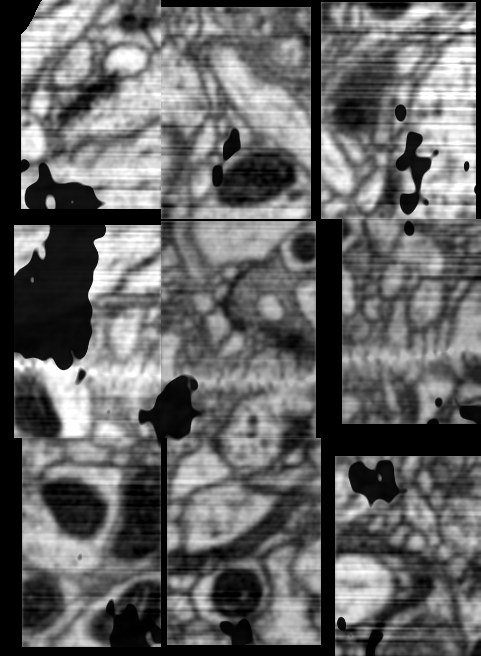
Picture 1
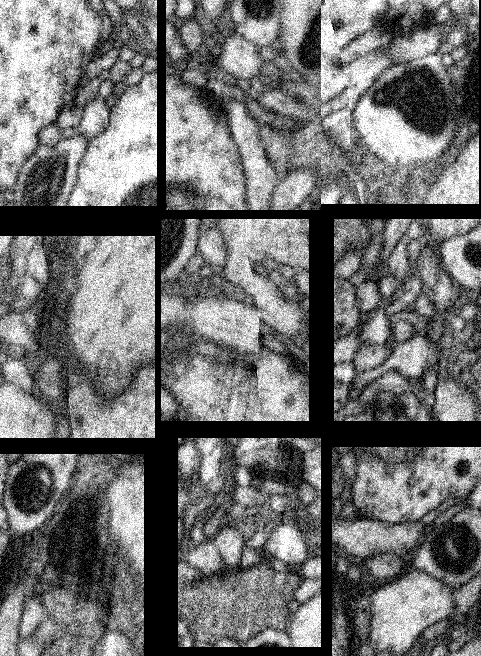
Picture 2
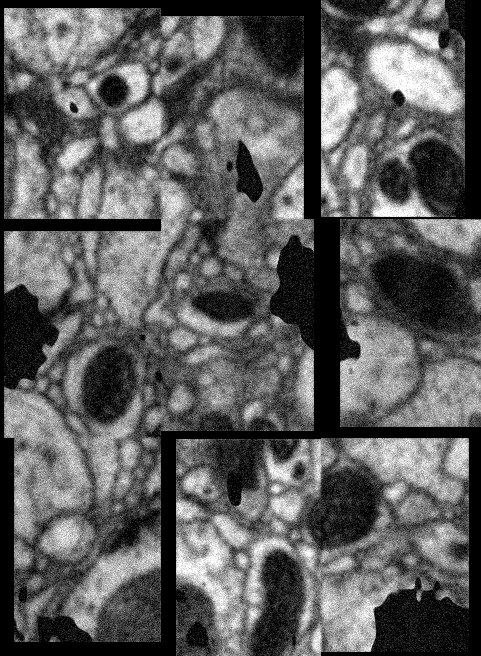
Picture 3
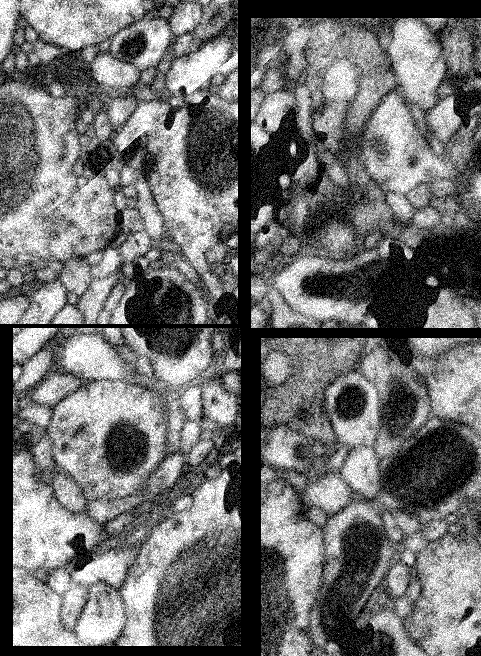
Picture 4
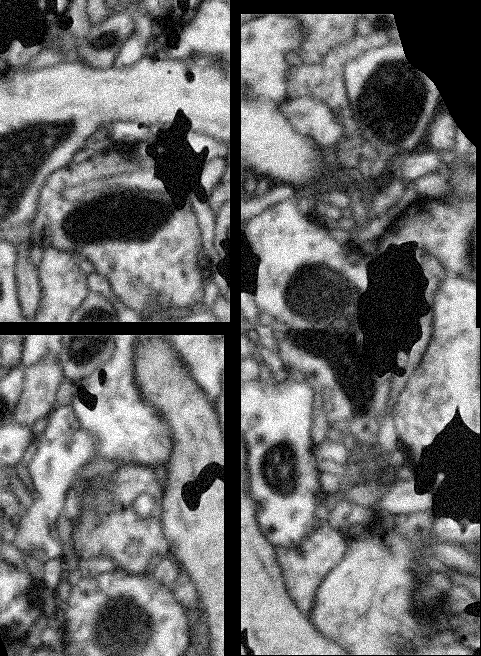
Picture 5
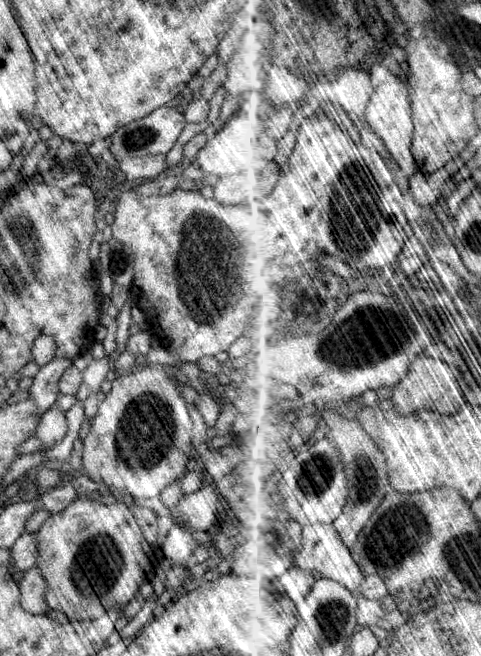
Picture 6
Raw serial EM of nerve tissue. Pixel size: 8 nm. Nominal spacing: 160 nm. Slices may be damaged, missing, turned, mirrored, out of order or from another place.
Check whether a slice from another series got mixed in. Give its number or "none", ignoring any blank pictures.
5

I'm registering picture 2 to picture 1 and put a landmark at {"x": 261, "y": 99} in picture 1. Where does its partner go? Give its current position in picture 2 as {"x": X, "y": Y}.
{"x": 181, "y": 320}

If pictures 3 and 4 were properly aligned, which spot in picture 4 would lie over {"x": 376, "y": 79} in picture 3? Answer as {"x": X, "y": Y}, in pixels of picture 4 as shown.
{"x": 453, "y": 46}

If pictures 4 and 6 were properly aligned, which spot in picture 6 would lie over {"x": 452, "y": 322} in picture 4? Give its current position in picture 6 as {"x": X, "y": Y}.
{"x": 422, "y": 390}

